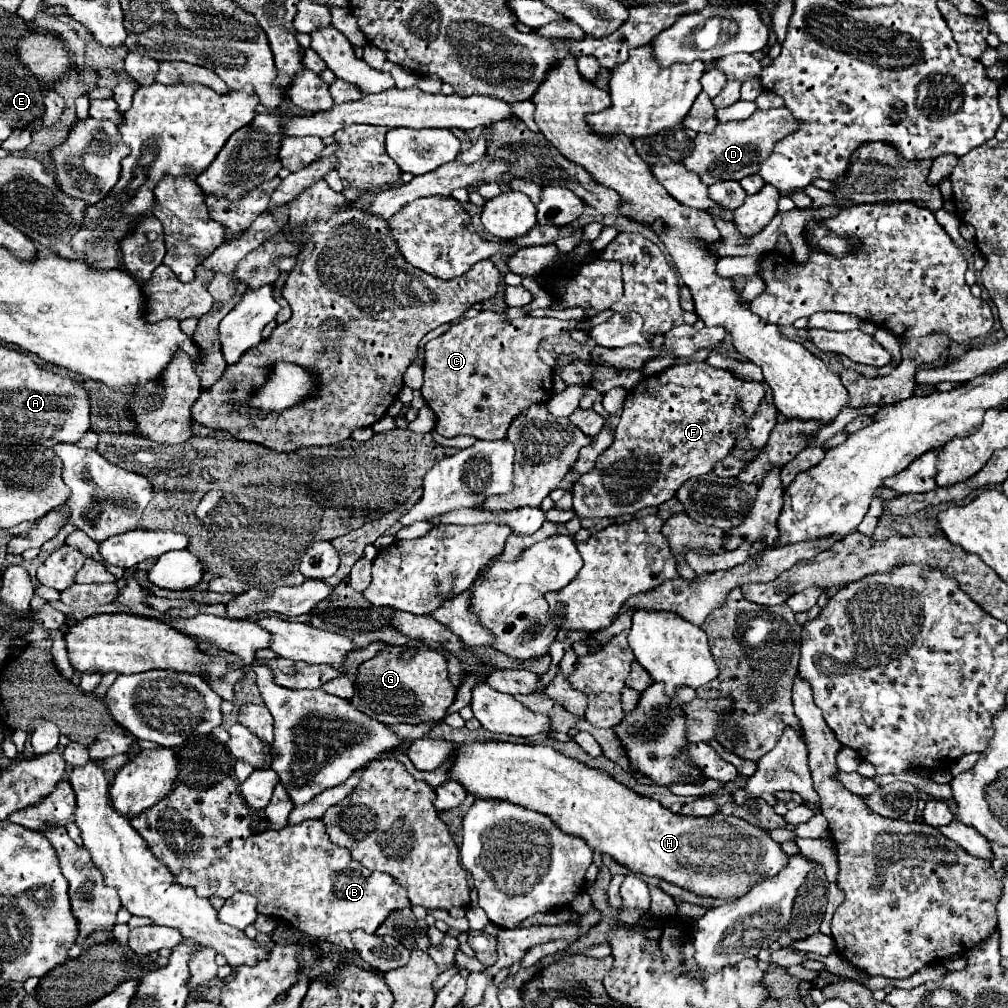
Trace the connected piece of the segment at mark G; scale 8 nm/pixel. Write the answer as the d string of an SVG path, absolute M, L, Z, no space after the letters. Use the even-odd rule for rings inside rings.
M410 641L406 645L392 645L358 667L352 705L380 723L416 725L428 719L442 719L454 697L456 687L448 679L446 659L418 641Z

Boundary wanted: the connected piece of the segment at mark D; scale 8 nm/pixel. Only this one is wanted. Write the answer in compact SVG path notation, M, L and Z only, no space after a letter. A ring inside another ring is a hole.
M786 105L776 107L776 109L768 109L768 111L756 109L744 121L720 123L712 133L700 133L696 137L696 145L694 145L692 155L686 157L686 161L682 161L682 163L686 169L698 173L706 185L714 185L720 179L722 181L726 181L726 179L740 181L748 175L758 173L760 163L766 157L770 157L776 141L794 133L798 127L800 127L800 121L790 113L790 109Z

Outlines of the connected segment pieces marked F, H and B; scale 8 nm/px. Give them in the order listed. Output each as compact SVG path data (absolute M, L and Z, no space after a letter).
M708 363L672 365L658 375L644 377L644 381L628 391L612 445L598 457L596 469L582 475L572 487L576 515L580 519L634 515L644 507L662 505L664 501L672 499L684 481L710 473L714 463L730 453L734 433L726 427L736 417L742 417L744 423L750 423L756 417L762 399L764 389L758 381L740 379L730 371L716 369Z
M422 737L412 741L412 745L408 747L408 759L418 771L434 771L440 769L446 761L452 761L448 779L458 781L466 789L466 793L474 795L476 799L500 799L542 813L550 817L564 833L582 837L594 851L608 853L614 861L628 867L630 871L664 879L700 897L738 899L746 895L758 881L778 875L780 869L788 865L788 855L782 851L780 843L776 843L768 835L766 829L720 813L710 817L676 815L658 801L642 797L626 785L618 783L606 771L592 769L548 745L520 745L510 741L478 739L462 745L452 745L450 741Z
M304 821L278 833L270 829L254 833L242 849L228 853L220 863L202 873L182 871L176 881L194 887L202 897L218 895L228 899L236 891L250 893L258 897L258 913L286 919L316 937L354 929L374 933L390 913L410 907L404 885L388 873L370 871L354 861L348 849L330 841L322 821Z

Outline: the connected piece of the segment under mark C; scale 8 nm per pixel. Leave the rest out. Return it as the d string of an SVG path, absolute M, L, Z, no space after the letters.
M482 311L476 317L462 321L460 325L452 325L444 335L426 343L426 361L424 361L424 385L422 395L426 405L436 415L434 431L442 437L456 435L472 435L476 439L494 441L504 439L510 421L522 413L532 403L548 401L552 397L552 369L544 365L538 355L538 343L546 337L558 337L570 329L570 321L562 321L556 317L522 317L522 319L506 319L494 311Z

